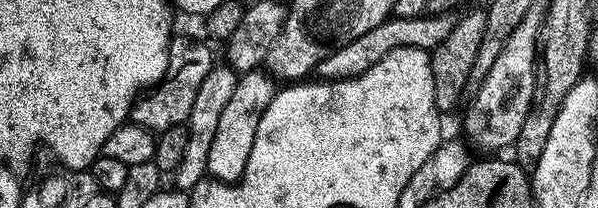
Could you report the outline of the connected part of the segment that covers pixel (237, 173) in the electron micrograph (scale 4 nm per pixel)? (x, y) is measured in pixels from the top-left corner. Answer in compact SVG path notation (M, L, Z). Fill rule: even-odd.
M238 78L235 93L227 100L227 106L219 117L219 126L215 129L215 138L211 141L211 149L207 157L208 174L218 183L232 185L240 183L247 169L247 157L251 157L251 145L255 145L255 132L259 130L259 117L267 113L267 105L271 105L275 87L268 78Z

